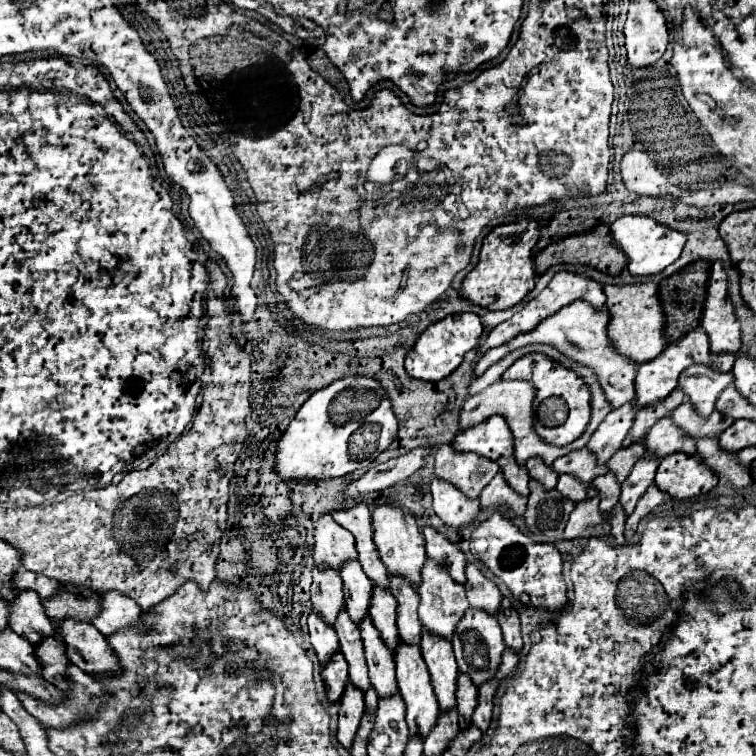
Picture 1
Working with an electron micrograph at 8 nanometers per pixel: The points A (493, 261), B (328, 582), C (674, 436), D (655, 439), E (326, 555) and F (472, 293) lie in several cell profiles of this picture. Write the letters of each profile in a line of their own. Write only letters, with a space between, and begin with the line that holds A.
A F
B
C D
E

